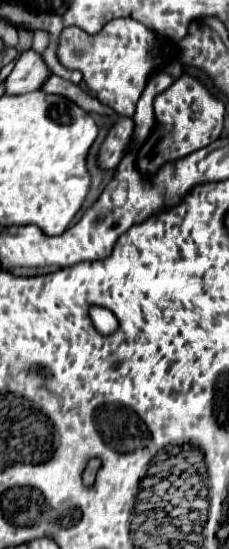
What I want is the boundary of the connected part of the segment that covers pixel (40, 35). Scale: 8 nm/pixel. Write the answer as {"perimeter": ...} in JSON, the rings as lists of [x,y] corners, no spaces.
{"perimeter":[[[34,31],[34,43],[32,43],[32,49],[42,55],[44,49],[48,47],[48,41],[50,41],[50,33],[46,31]]]}

